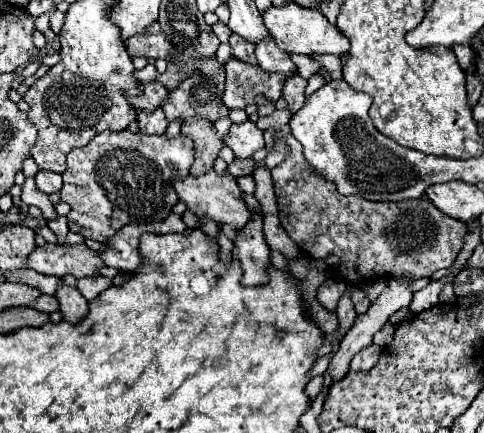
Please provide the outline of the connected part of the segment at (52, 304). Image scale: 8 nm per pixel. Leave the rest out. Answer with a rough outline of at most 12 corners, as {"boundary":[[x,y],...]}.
{"boundary":[[40,296],[32,308],[56,312],[60,304],[56,296]]}

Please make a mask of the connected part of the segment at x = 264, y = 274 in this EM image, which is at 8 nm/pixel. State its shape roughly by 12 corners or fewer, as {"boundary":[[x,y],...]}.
{"boundary":[[254,214],[236,238],[242,286],[270,280],[270,248]]}

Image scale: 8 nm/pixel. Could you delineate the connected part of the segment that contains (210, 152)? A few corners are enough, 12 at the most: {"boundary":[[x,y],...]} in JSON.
{"boundary":[[204,118],[182,122],[194,142],[192,176],[212,170],[222,140]]}

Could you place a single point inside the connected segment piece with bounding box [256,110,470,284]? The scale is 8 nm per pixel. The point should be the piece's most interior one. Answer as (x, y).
(358, 239)

